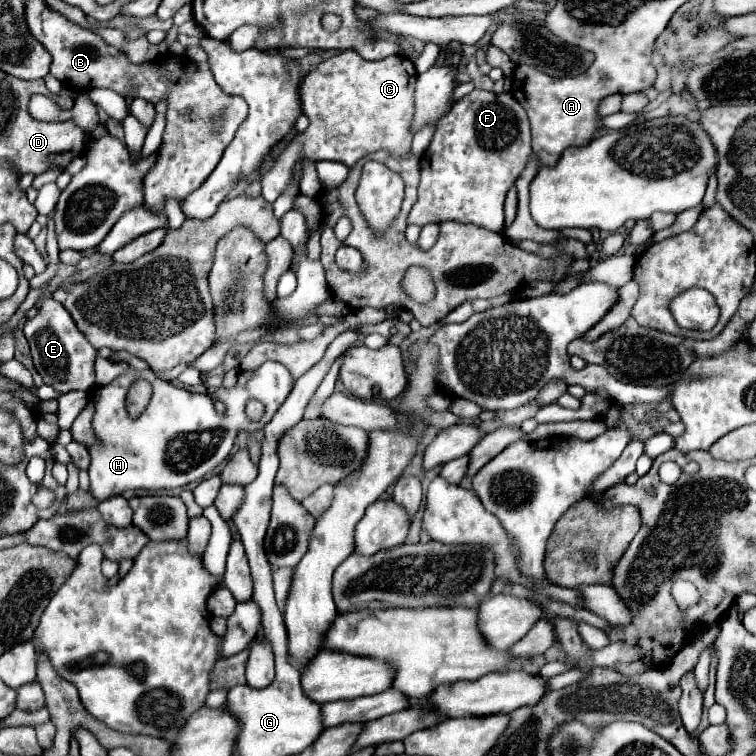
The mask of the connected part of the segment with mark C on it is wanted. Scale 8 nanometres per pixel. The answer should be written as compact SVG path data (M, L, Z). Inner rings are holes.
M344 50L320 62L306 74L300 86L302 110L310 118L310 126L298 134L276 158L274 166L262 174L264 200L274 202L284 192L298 158L310 158L312 162L332 160L348 168L378 150L388 150L398 160L404 158L412 146L410 116L414 110L416 74L412 62L408 74L404 56L364 60L356 50Z

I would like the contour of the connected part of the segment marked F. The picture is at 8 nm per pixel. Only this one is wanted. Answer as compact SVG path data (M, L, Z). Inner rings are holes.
M472 90L452 106L452 110L442 118L442 122L438 122L430 146L420 158L420 192L418 202L414 204L408 216L408 224L426 226L430 222L440 224L446 220L456 220L464 224L476 224L492 232L502 232L506 192L518 180L530 156L530 124L524 108L516 102L516 98L506 92L494 94L486 90Z

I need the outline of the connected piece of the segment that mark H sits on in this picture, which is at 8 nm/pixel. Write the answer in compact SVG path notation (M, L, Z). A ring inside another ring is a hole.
M264 362L256 370L240 370L234 388L218 388L216 396L210 396L194 394L170 382L158 380L152 370L136 372L132 368L128 374L118 376L114 382L94 392L96 414L92 424L100 444L90 446L90 492L98 500L106 500L126 490L174 490L202 480L224 458L228 458L240 432L250 434L263 429L270 422L292 392L294 382L296 380L280 362ZM140 378L152 384L154 394L142 416L132 420L124 402L132 382ZM248 398L255 398L265 406L264 415L257 422L248 420L244 414L244 404ZM216 400L224 400L224 416L214 410Z

